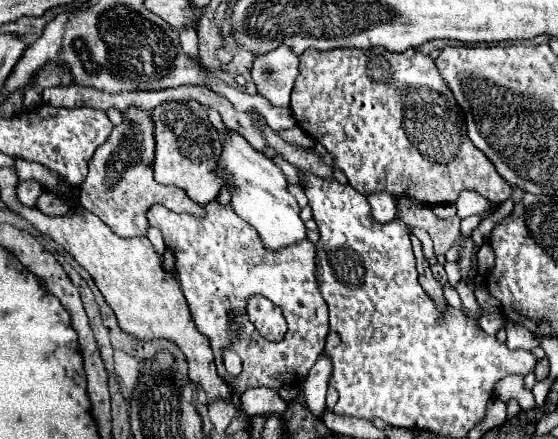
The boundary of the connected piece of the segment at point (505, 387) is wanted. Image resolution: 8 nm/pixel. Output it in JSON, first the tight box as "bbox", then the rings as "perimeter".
{"bbox":[496,375,534,411],"perimeter":[[[508,375],[508,377],[504,377],[496,385],[496,397],[500,401],[504,401],[504,403],[508,403],[510,399],[516,399],[524,411],[534,409],[534,395],[532,395],[530,389],[526,389],[524,375]]]}

